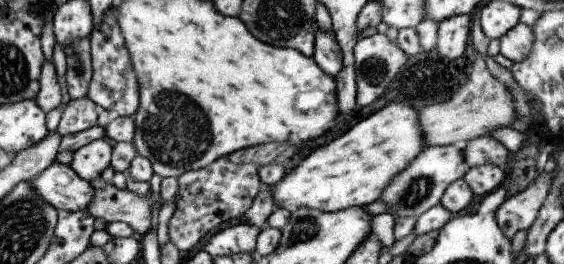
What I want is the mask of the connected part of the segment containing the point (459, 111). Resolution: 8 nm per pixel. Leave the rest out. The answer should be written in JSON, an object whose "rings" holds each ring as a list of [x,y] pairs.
{"rings":[[[481,54],[473,60],[467,80],[453,92],[451,98],[417,111],[417,124],[423,132],[423,148],[462,145],[477,136],[489,135],[491,130],[509,127],[515,120],[514,100],[499,80],[489,74]]]}

